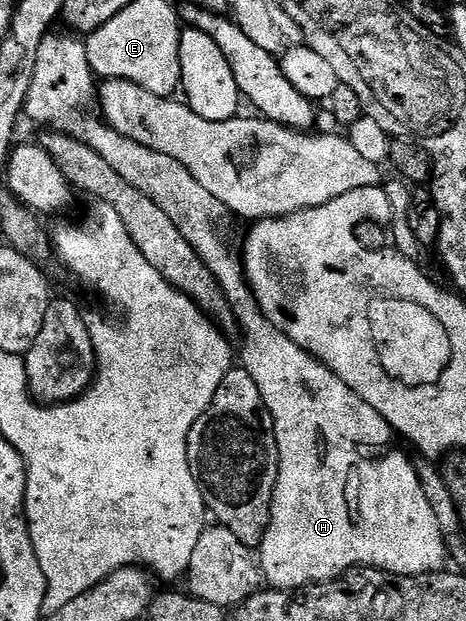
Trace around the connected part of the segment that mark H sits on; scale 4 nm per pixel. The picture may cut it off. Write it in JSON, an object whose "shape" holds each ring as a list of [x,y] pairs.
{"shape":[[[50,35],[43,39],[41,50],[35,63],[35,79],[31,79],[31,91],[27,91],[24,116],[26,118],[30,117],[33,121],[38,121],[41,127],[52,127],[54,130],[68,133],[75,140],[78,140],[79,143],[86,144],[92,151],[98,152],[103,157],[104,162],[112,170],[117,171],[128,183],[131,183],[132,187],[137,187],[139,191],[143,191],[143,194],[147,195],[171,219],[172,223],[175,223],[175,227],[179,229],[180,234],[187,239],[202,261],[209,266],[211,273],[215,275],[220,287],[222,287],[223,293],[230,301],[239,322],[240,332],[242,334],[245,332],[245,342],[242,343],[241,349],[239,345],[239,365],[240,368],[247,371],[247,375],[251,375],[251,379],[255,379],[255,387],[259,387],[259,395],[263,395],[263,403],[267,407],[267,411],[271,411],[273,430],[277,436],[277,450],[279,451],[279,475],[277,476],[275,491],[273,492],[273,506],[269,516],[269,526],[259,550],[259,564],[264,580],[272,588],[292,591],[294,589],[303,589],[306,585],[332,581],[334,577],[340,577],[342,573],[348,573],[362,567],[381,569],[385,573],[394,573],[404,577],[414,577],[420,573],[436,573],[444,570],[446,568],[445,556],[447,557],[447,550],[443,535],[439,531],[439,519],[435,515],[435,511],[431,511],[431,503],[427,503],[427,495],[423,495],[423,487],[419,483],[416,464],[412,460],[409,462],[393,446],[393,441],[395,442],[393,429],[385,422],[384,417],[379,415],[379,411],[375,411],[375,407],[371,407],[363,399],[359,399],[359,395],[355,395],[355,391],[351,391],[351,387],[347,387],[347,383],[343,383],[343,379],[336,377],[326,365],[321,364],[320,361],[313,358],[307,351],[299,348],[289,336],[283,331],[279,331],[279,327],[275,327],[265,318],[265,313],[256,298],[253,297],[253,288],[245,278],[245,262],[242,257],[243,245],[239,237],[237,241],[237,229],[233,226],[235,218],[229,209],[223,207],[223,203],[219,203],[219,199],[215,199],[215,195],[211,195],[211,191],[206,191],[197,182],[195,175],[191,175],[191,171],[187,171],[187,167],[183,167],[183,163],[179,163],[179,159],[171,159],[171,155],[163,155],[159,151],[151,151],[147,147],[135,143],[135,139],[127,139],[123,135],[119,135],[119,131],[112,129],[94,110],[94,114],[89,110],[89,104],[92,101],[94,104],[95,101],[95,74],[91,63],[87,59],[84,40],[77,35],[68,36],[56,37],[56,35]]]}

